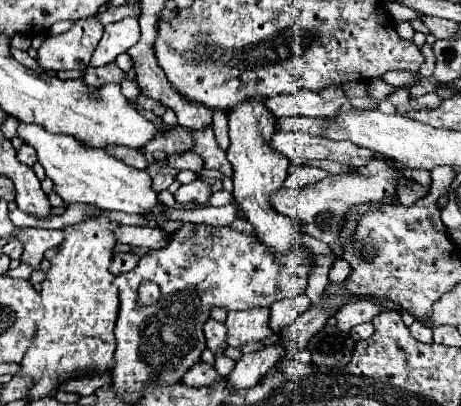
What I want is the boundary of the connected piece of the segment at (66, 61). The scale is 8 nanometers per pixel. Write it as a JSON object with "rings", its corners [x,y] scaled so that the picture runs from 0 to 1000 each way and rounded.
{"rings":[[[195,42],[174,47],[152,76],[104,91],[82,121],[82,160],[100,175],[187,170],[195,140],[221,96],[221,62]]]}

